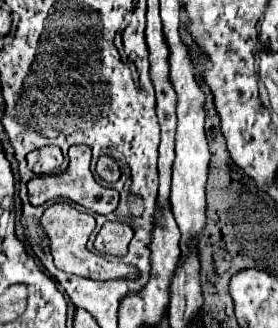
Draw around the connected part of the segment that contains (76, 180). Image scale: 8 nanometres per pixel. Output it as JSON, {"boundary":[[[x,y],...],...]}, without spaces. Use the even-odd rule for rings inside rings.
{"boundary":[[[73,145],[69,149],[69,165],[67,165],[65,171],[49,173],[49,175],[39,175],[39,177],[33,177],[33,179],[27,181],[29,202],[34,206],[39,206],[52,199],[71,199],[73,203],[79,203],[79,205],[83,205],[83,207],[87,207],[91,211],[111,213],[117,207],[119,195],[117,195],[115,189],[101,187],[95,181],[91,169],[89,169],[89,163],[91,163],[91,149],[87,145]],[[33,197],[39,197],[39,199],[33,199]]]}

